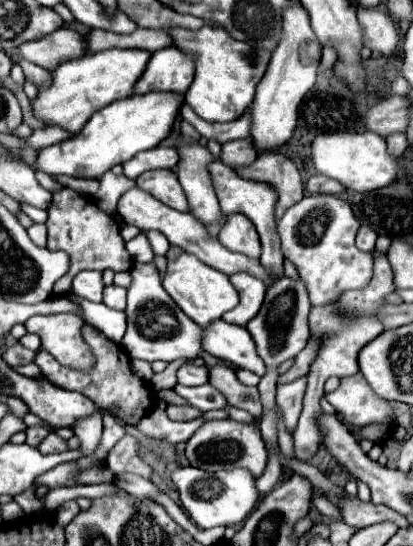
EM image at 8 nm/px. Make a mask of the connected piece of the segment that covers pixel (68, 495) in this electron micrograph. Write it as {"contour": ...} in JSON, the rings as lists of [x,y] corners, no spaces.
{"contour":[[[96,484],[96,486],[58,486],[58,488],[50,488],[48,494],[44,496],[44,508],[48,512],[54,512],[62,502],[66,500],[78,500],[78,498],[98,498],[104,496],[108,492],[122,492],[124,496],[128,496],[124,490],[120,490],[116,484]]]}

